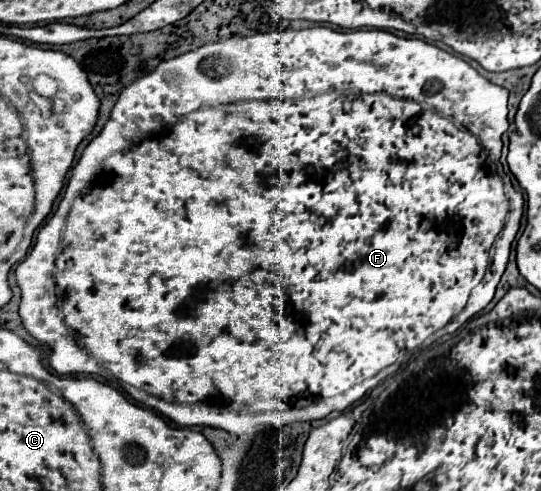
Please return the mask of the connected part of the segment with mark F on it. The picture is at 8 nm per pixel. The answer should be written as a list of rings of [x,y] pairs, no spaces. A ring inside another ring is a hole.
[[[312,27],[312,29],[302,29],[302,31],[288,29],[274,30],[266,33],[258,32],[256,35],[252,35],[252,37],[232,37],[232,39],[222,41],[222,43],[204,45],[202,49],[196,49],[196,51],[184,53],[180,57],[162,61],[152,73],[136,79],[132,85],[128,85],[120,93],[120,97],[118,97],[118,101],[116,101],[116,105],[114,105],[114,109],[110,113],[110,119],[108,119],[106,127],[102,129],[102,133],[98,137],[94,137],[86,145],[78,165],[72,169],[68,185],[64,189],[64,197],[62,197],[58,209],[42,225],[42,229],[38,231],[36,245],[32,247],[28,257],[16,267],[16,281],[18,281],[20,291],[22,291],[20,319],[24,323],[24,329],[32,337],[36,337],[42,345],[46,345],[50,349],[50,365],[52,365],[52,369],[56,373],[60,373],[60,375],[72,375],[72,373],[99,375],[100,365],[101,372],[103,371],[102,374],[104,374],[107,381],[116,381],[118,387],[137,403],[162,413],[164,417],[168,417],[174,423],[181,425],[180,427],[216,427],[216,433],[228,433],[226,435],[228,439],[232,439],[232,437],[252,437],[254,439],[257,434],[273,425],[286,425],[286,423],[294,423],[294,421],[322,419],[322,417],[326,417],[332,411],[343,412],[355,402],[361,400],[368,391],[379,385],[389,375],[406,366],[408,362],[412,361],[420,353],[423,347],[429,346],[445,336],[454,334],[492,301],[496,285],[498,285],[498,281],[500,281],[504,269],[506,269],[506,261],[508,261],[508,253],[510,253],[510,243],[512,243],[512,239],[514,239],[514,235],[516,235],[516,231],[520,227],[520,215],[523,215],[525,203],[522,191],[515,189],[511,182],[508,181],[506,173],[502,171],[502,163],[500,163],[502,135],[510,127],[506,101],[508,101],[508,91],[504,87],[498,87],[498,85],[490,83],[488,79],[484,79],[464,59],[460,59],[460,57],[456,57],[456,55],[452,55],[452,53],[448,53],[448,51],[444,51],[444,49],[432,45],[432,43],[416,39],[415,36],[398,37],[398,35],[382,29],[334,31],[330,27]]]

